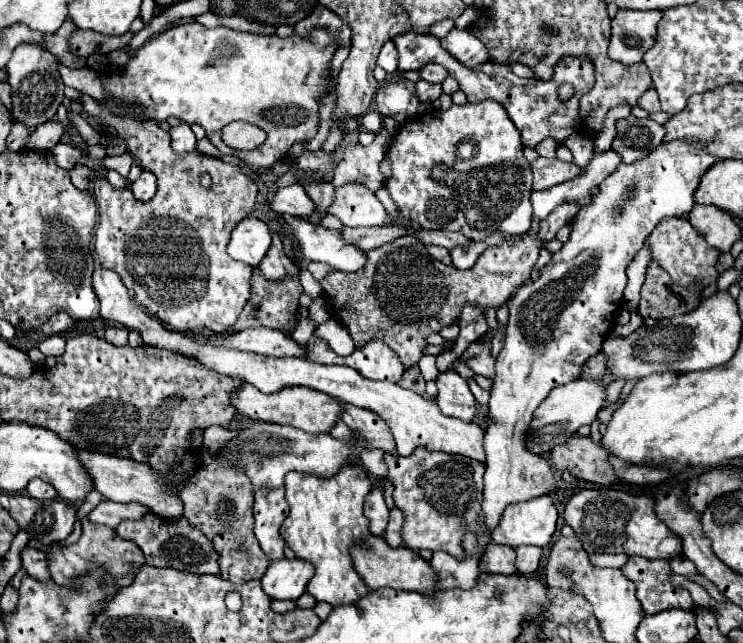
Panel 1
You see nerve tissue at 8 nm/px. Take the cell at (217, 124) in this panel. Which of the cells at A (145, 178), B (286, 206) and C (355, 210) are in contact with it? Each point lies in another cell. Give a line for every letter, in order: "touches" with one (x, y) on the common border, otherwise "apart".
A: apart
B: touches (273, 195)
C: apart

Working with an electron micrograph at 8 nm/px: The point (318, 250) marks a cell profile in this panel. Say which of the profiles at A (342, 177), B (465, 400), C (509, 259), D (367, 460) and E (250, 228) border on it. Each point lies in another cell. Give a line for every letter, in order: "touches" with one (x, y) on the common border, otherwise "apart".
A: apart
B: apart
C: touches (355, 270)
D: apart
E: apart

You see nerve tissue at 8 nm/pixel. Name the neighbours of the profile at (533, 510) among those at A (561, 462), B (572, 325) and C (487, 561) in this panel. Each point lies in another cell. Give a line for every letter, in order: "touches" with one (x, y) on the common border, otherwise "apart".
A: apart
B: touches (515, 503)
C: touches (501, 544)

